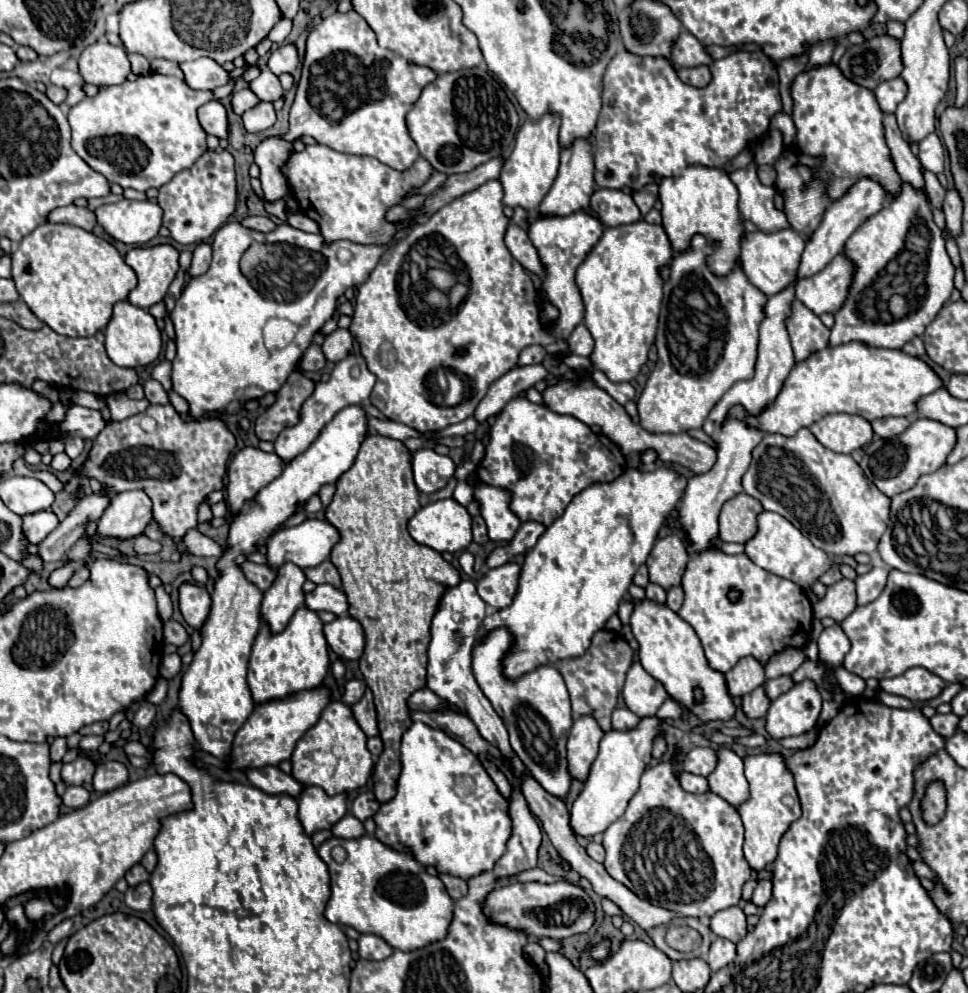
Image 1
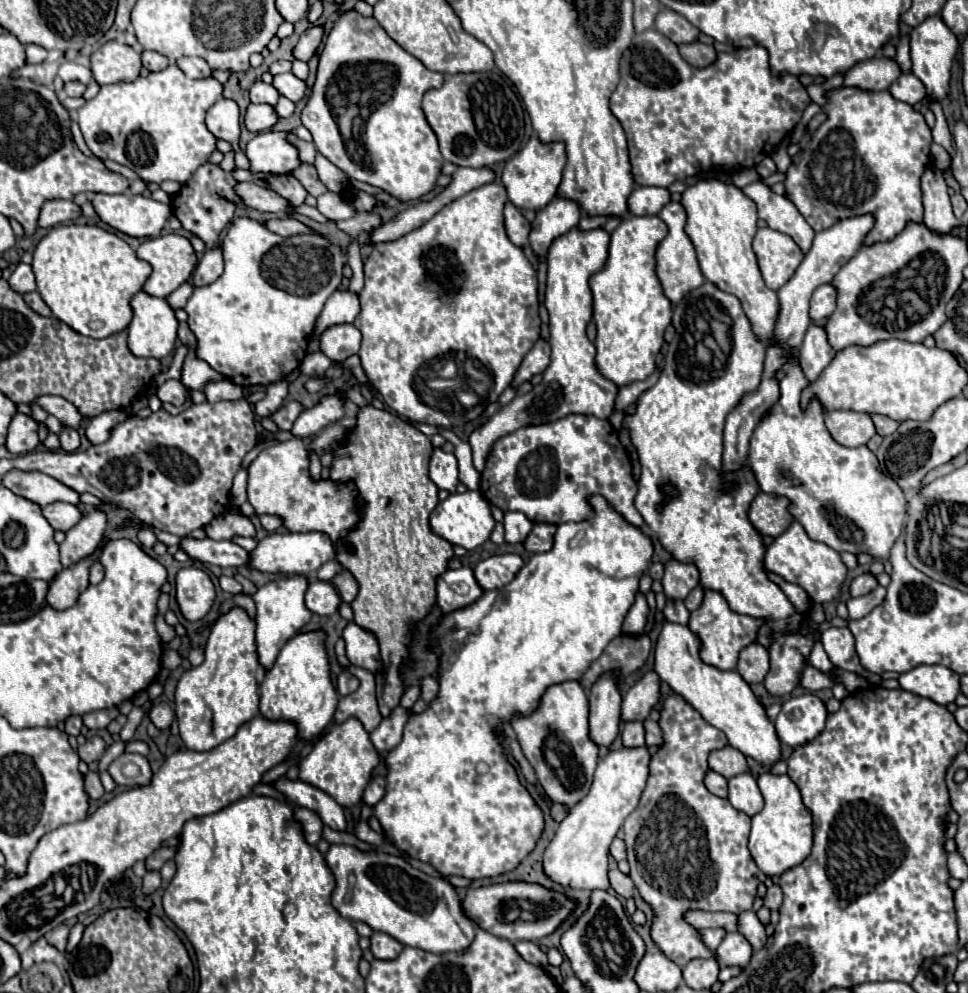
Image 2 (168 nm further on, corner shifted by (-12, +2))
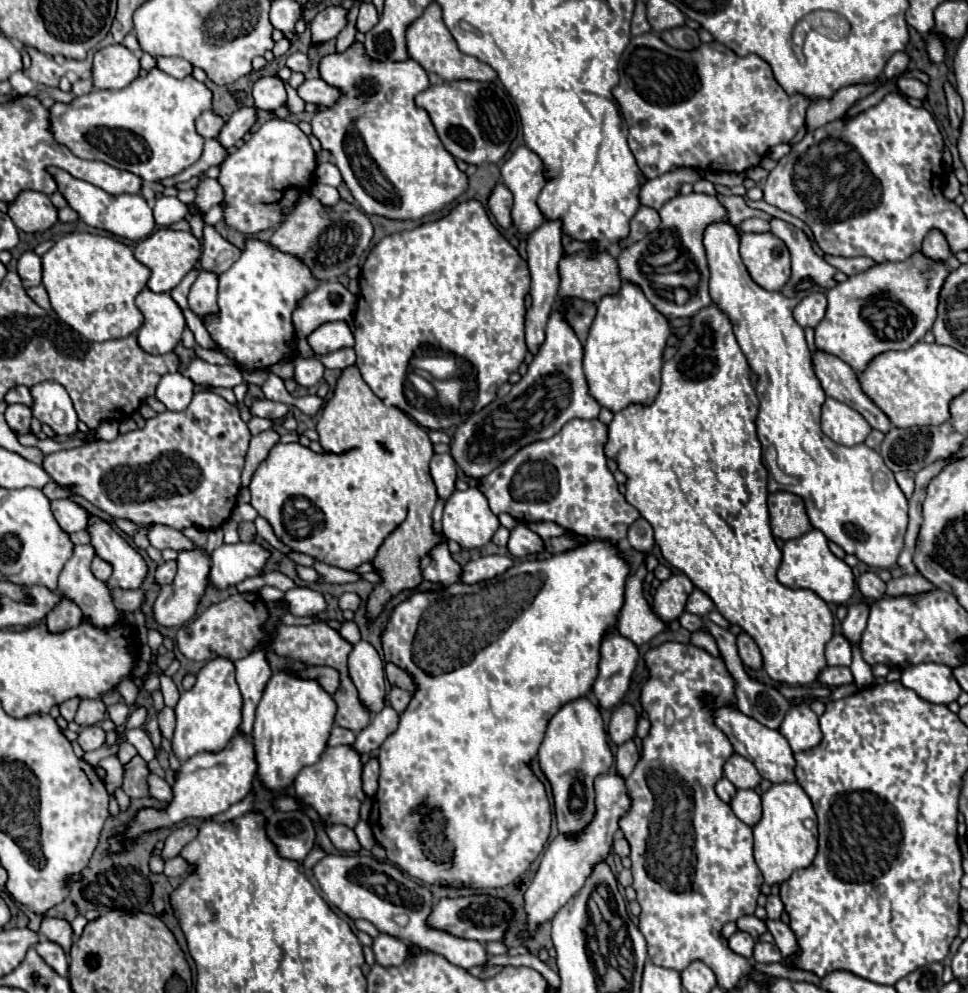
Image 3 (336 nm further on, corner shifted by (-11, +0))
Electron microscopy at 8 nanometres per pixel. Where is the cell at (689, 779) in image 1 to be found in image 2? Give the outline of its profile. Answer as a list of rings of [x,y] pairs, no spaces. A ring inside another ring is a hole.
[[[708,771],[706,777],[704,777],[704,785],[706,785],[706,789],[708,789],[710,793],[718,795],[718,797],[726,797],[726,795],[728,795],[728,787],[726,787],[726,783],[728,783],[726,777],[722,777],[722,775],[714,773],[714,771]]]

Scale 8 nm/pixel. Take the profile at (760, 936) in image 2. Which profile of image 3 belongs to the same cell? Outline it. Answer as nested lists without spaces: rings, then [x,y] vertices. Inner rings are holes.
[[[757,941],[755,949],[753,949],[753,959],[755,959],[757,963],[779,963],[779,961],[783,961],[783,955],[781,955],[781,951],[777,949],[777,945]]]

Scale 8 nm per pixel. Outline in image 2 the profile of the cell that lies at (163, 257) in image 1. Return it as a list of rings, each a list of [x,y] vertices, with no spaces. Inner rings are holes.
[[[170,233],[170,235],[160,235],[160,237],[154,237],[154,239],[146,239],[138,249],[136,249],[136,255],[138,259],[144,259],[152,265],[152,275],[148,277],[146,285],[144,285],[144,291],[148,295],[154,295],[154,297],[168,297],[172,291],[176,291],[182,283],[188,281],[188,277],[192,275],[194,267],[196,267],[196,253],[190,245],[190,241],[178,233]]]

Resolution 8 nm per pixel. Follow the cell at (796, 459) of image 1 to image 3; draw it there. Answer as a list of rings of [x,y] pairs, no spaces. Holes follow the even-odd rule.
[[[729,221],[709,225],[703,243],[711,271],[711,299],[729,317],[735,339],[751,371],[757,375],[759,413],[755,425],[761,447],[775,445],[779,469],[799,477],[797,485],[781,485],[769,475],[767,489],[771,493],[791,491],[803,497],[811,525],[829,541],[869,567],[891,569],[897,565],[905,541],[907,499],[893,471],[881,461],[875,449],[869,449],[865,443],[855,447],[837,445],[821,431],[819,415],[825,393],[817,381],[805,333],[791,313],[799,297],[767,291],[751,279],[739,257],[739,233]]]

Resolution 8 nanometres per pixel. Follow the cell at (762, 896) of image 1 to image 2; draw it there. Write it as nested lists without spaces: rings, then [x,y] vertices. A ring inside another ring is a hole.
[[[780,885],[768,887],[768,891],[766,891],[766,895],[764,895],[764,905],[766,905],[768,909],[778,909],[780,903],[782,903],[782,889],[780,889]]]

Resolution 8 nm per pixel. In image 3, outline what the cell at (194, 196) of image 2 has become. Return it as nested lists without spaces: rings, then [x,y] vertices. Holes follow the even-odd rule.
[[[213,227],[203,229],[203,255],[201,255],[203,271],[221,275],[237,261],[239,255],[241,255],[241,249],[237,249],[233,243],[223,239]]]

